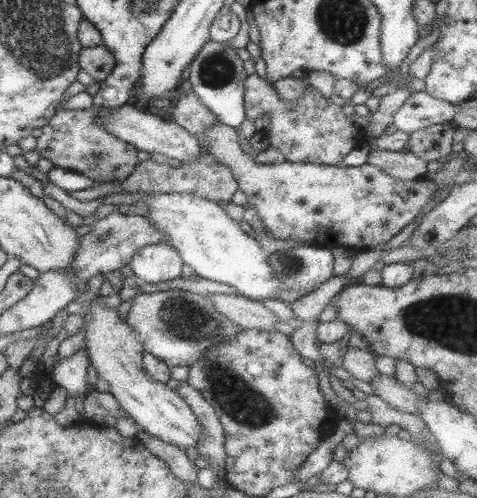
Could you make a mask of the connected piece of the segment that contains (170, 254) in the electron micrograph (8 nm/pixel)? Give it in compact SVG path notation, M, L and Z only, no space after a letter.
M146 244L128 260L140 284L156 284L180 277L183 262L170 244Z

